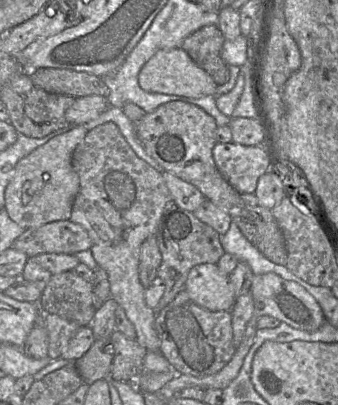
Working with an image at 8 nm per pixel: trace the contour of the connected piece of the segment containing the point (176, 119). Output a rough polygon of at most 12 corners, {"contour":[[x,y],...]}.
{"contour":[[171,101],[133,123],[164,171],[230,215],[286,265],[271,210],[245,203],[216,167],[217,125]]}

